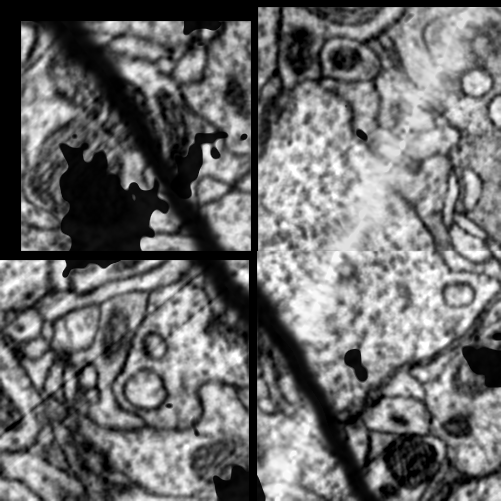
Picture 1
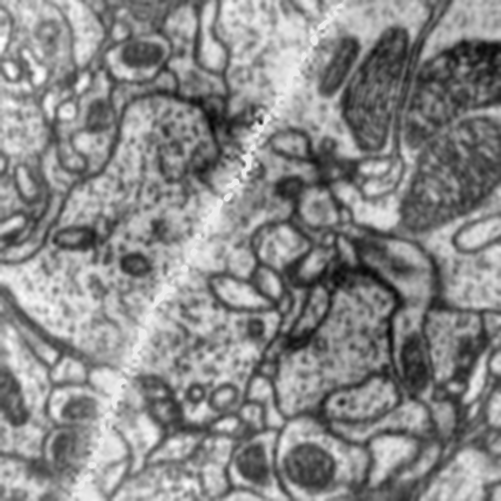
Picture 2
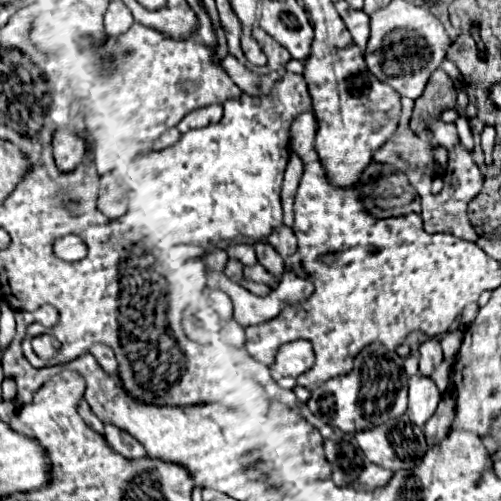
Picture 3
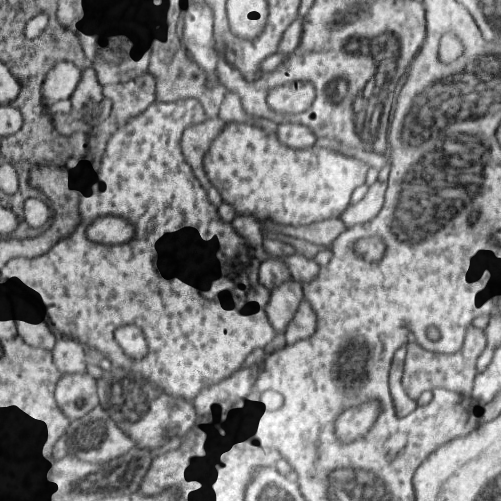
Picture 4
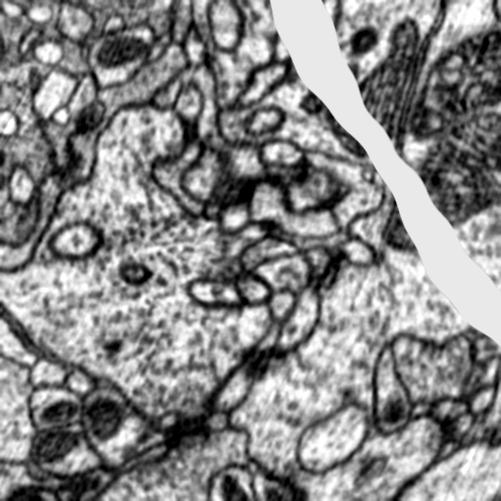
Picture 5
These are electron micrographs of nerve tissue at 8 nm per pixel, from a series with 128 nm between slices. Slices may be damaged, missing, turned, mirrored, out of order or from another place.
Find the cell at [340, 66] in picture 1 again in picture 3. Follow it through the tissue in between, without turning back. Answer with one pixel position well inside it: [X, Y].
[406, 46]

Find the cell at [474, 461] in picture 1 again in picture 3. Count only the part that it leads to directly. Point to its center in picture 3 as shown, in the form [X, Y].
[481, 380]

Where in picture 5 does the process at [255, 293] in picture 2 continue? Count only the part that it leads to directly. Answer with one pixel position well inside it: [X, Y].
[217, 293]

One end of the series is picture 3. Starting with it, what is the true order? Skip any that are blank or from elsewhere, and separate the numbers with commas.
3, 4, 5, 2, 1

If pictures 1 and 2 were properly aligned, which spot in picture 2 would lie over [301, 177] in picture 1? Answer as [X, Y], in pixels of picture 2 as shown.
[189, 173]

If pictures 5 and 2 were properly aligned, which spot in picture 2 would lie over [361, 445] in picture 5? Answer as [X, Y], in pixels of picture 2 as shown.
[391, 411]

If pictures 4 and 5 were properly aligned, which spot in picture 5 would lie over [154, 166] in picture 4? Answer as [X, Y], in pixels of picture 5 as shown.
[132, 182]

